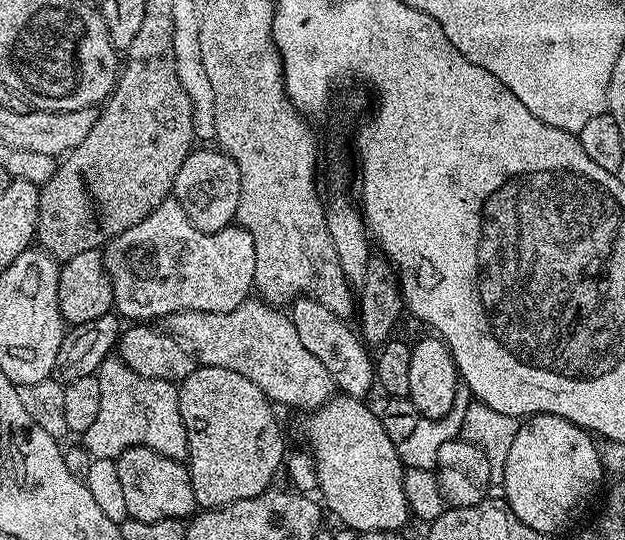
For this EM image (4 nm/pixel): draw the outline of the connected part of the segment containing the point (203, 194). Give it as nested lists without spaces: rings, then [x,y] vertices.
[[[195,148],[191,155],[181,164],[181,172],[177,172],[177,180],[173,197],[185,208],[185,216],[189,216],[189,224],[197,228],[197,232],[221,232],[221,228],[232,225],[237,219],[237,204],[241,200],[241,172],[237,172],[237,164],[229,155],[218,148]]]

